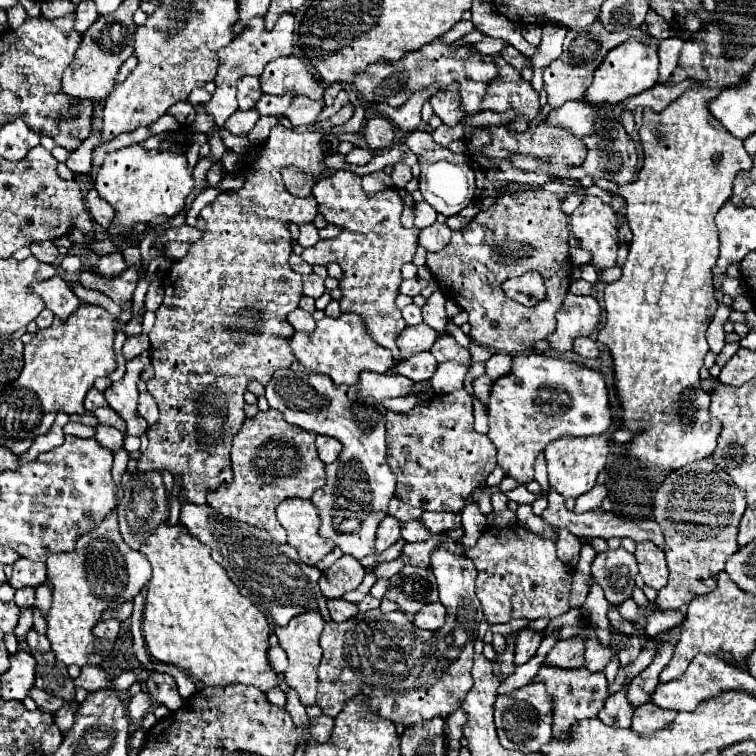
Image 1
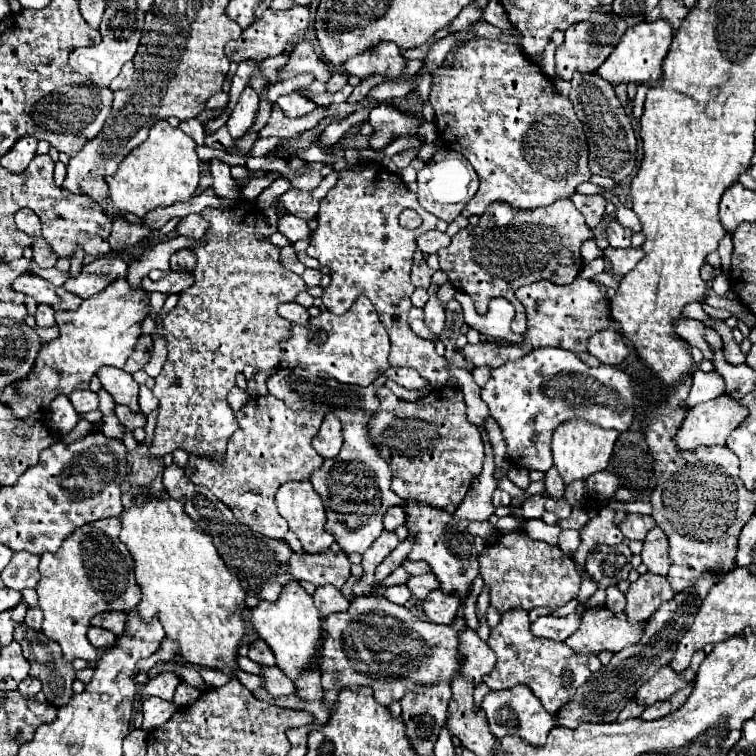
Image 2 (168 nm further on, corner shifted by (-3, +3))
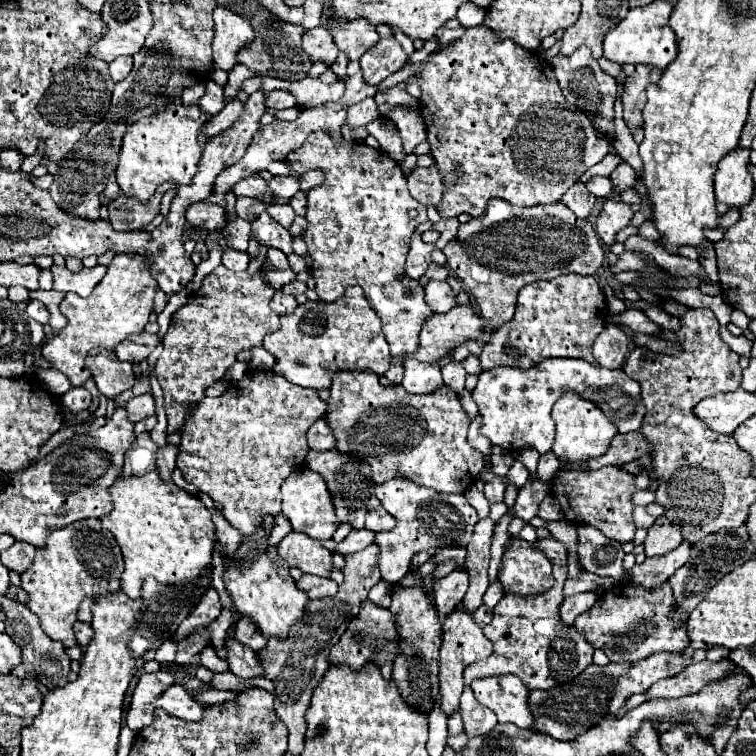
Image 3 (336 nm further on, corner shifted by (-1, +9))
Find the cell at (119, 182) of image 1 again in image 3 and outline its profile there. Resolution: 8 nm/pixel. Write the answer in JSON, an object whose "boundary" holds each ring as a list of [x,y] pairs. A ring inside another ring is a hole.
{"boundary":[[[180,98],[174,100],[174,108],[164,108],[150,118],[142,118],[128,126],[122,138],[120,162],[116,168],[116,182],[124,196],[138,198],[142,204],[150,200],[156,188],[164,182],[174,180],[176,184],[190,184],[196,174],[202,150],[198,146],[198,130],[206,114],[194,102],[190,108],[182,108]]]}

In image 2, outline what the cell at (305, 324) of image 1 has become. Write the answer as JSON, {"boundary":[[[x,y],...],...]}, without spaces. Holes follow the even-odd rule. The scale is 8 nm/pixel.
{"boundary":[[[286,302],[286,304],[280,304],[278,306],[278,314],[282,316],[282,318],[286,318],[288,322],[292,322],[292,324],[306,324],[308,322],[308,310],[306,308],[302,308],[300,304],[296,304],[296,302]]]}

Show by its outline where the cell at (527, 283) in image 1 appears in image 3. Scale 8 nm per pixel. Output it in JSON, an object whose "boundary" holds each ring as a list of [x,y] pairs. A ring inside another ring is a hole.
{"boundary":[[[566,274],[554,280],[542,280],[524,286],[518,292],[514,320],[500,326],[490,340],[482,346],[480,364],[482,370],[496,366],[530,368],[544,358],[582,358],[590,364],[598,364],[592,356],[592,342],[600,334],[608,320],[606,296],[600,290],[594,276]]]}

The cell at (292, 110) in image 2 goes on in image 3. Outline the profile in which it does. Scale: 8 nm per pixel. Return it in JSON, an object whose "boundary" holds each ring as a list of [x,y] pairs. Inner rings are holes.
{"boundary":[[[274,90],[268,94],[266,98],[266,106],[274,108],[274,110],[284,110],[284,108],[294,108],[296,106],[296,98],[290,92],[284,90]]]}

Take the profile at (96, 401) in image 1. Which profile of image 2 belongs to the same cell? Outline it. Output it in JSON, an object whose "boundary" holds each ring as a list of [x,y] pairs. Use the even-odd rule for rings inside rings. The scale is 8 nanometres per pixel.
{"boundary":[[[74,390],[74,394],[70,394],[70,402],[80,414],[98,410],[98,394],[90,390]]]}

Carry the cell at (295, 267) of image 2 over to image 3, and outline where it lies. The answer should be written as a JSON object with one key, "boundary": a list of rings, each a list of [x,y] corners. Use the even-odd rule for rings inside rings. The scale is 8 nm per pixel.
{"boundary":[[[268,248],[266,258],[268,258],[268,262],[270,262],[272,266],[276,266],[276,268],[280,268],[280,270],[290,270],[288,256],[286,256],[282,250],[278,250],[278,248]]]}

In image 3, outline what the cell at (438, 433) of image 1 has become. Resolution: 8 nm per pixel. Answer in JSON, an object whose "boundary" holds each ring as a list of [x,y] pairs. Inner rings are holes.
{"boundary":[[[338,372],[332,378],[326,416],[338,442],[336,448],[366,460],[372,466],[372,478],[376,484],[384,484],[392,478],[406,478],[420,486],[434,488],[436,492],[464,494],[466,486],[484,470],[480,452],[476,452],[466,440],[470,418],[464,412],[458,394],[448,386],[442,386],[432,394],[408,394],[402,386],[392,388],[380,384],[378,374],[374,372]]]}

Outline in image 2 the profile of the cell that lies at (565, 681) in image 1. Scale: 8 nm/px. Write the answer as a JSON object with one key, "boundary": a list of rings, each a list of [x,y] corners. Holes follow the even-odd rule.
{"boundary":[[[520,606],[502,614],[502,620],[490,632],[488,646],[496,652],[498,660],[492,672],[482,678],[482,682],[490,690],[504,690],[514,684],[526,684],[552,716],[556,716],[560,706],[570,700],[570,694],[574,694],[574,690],[602,666],[594,654],[576,654],[564,642],[532,636],[528,610]]]}

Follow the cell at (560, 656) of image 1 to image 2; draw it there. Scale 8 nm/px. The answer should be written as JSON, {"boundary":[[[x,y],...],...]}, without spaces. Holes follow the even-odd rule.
{"boundary":[[[586,610],[580,628],[566,640],[570,648],[578,654],[600,654],[600,652],[620,652],[626,646],[638,644],[644,626],[630,624],[626,614],[602,610]]]}

